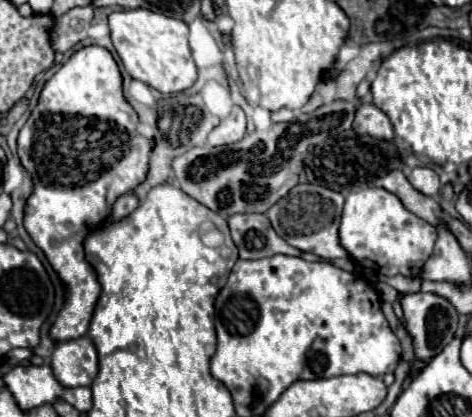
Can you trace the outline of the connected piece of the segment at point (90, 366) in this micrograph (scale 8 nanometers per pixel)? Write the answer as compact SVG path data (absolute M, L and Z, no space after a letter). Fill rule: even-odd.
M88 335L62 341L56 345L52 355L52 371L64 387L90 385L98 371L98 355L92 339Z

